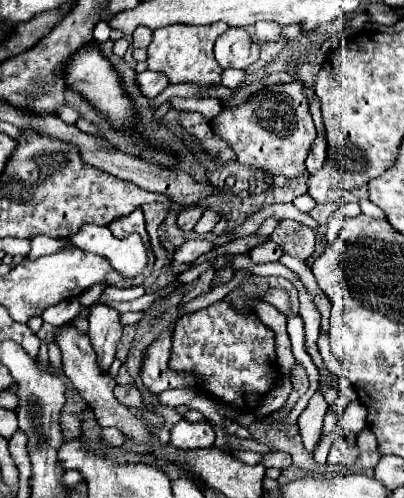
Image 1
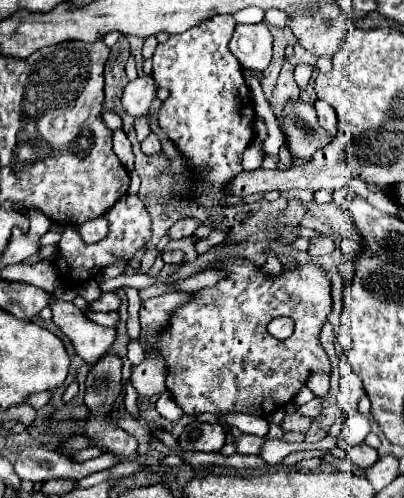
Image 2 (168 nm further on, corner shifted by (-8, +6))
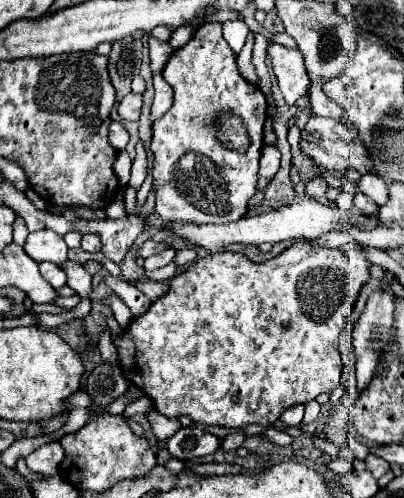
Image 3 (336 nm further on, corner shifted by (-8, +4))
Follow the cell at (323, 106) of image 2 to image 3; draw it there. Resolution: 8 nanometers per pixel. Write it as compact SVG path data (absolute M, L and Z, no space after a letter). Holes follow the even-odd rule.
M312 84L310 86L310 104L312 104L312 112L326 116L326 118L336 118L336 120L344 120L344 110L332 102L328 96L322 94L320 84Z

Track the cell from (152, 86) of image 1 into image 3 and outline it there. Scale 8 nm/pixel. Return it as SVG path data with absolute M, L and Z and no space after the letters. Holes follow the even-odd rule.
M130 92L128 96L124 96L122 108L118 108L118 114L122 120L134 120L136 122L140 118L140 110L142 110L142 94Z

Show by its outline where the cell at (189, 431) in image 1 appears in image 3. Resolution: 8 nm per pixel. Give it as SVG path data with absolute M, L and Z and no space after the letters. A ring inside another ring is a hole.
M198 426L180 428L168 440L168 452L178 460L188 460L188 458L200 458L200 456L206 456L206 454L214 454L218 448L220 448L220 440L214 434L200 430Z

